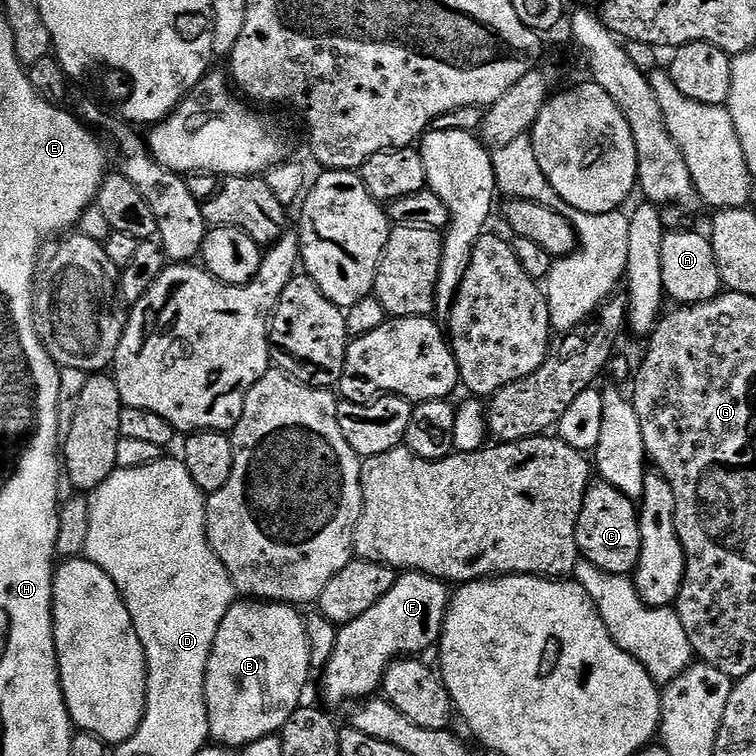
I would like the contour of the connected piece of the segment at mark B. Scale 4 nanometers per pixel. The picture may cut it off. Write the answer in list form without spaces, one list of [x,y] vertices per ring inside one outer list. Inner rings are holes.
[[[251,598],[237,599],[226,610],[226,618],[222,618],[222,626],[218,626],[218,634],[214,638],[214,646],[210,650],[210,658],[206,666],[206,710],[208,711],[208,735],[217,745],[229,750],[243,749],[244,745],[250,744],[263,736],[275,736],[283,728],[284,723],[294,715],[296,709],[301,707],[304,696],[304,687],[308,684],[308,676],[312,672],[310,666],[310,642],[304,625],[305,617],[300,616],[301,609],[291,604],[278,604],[265,602]]]

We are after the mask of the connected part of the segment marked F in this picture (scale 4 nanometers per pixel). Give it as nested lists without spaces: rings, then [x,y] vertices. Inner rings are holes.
[[[421,572],[397,575],[390,594],[382,602],[374,602],[362,618],[343,625],[337,631],[334,654],[326,662],[326,670],[319,677],[323,703],[348,704],[351,700],[363,702],[381,691],[384,675],[392,661],[424,654],[439,641],[448,613],[450,588],[443,580],[435,580]]]

